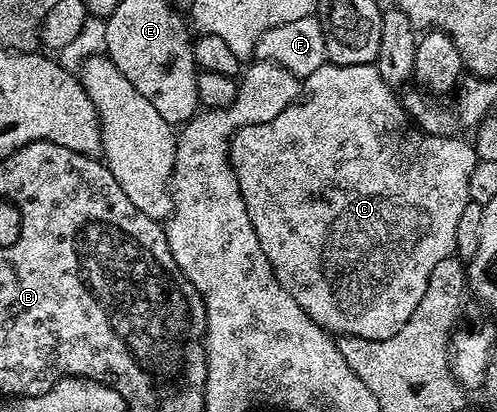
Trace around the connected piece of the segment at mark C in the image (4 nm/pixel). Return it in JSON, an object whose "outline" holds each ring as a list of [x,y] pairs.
{"outline":[[[326,63],[319,67],[319,71],[311,71],[311,75],[304,78],[303,96],[291,107],[287,107],[287,111],[279,111],[271,123],[255,123],[251,127],[243,127],[229,142],[229,161],[237,176],[243,203],[247,203],[251,227],[255,227],[255,235],[259,235],[259,247],[263,247],[263,255],[267,255],[275,279],[279,279],[291,299],[303,307],[311,320],[330,335],[358,337],[364,341],[391,339],[391,335],[395,335],[399,327],[411,319],[415,307],[419,307],[419,299],[423,299],[423,291],[427,291],[427,279],[431,279],[434,267],[443,259],[456,254],[455,231],[459,227],[459,215],[463,215],[471,203],[467,183],[471,183],[471,171],[475,171],[479,160],[476,148],[454,135],[425,133],[418,129],[397,96],[383,75],[379,75],[376,64]]]}

